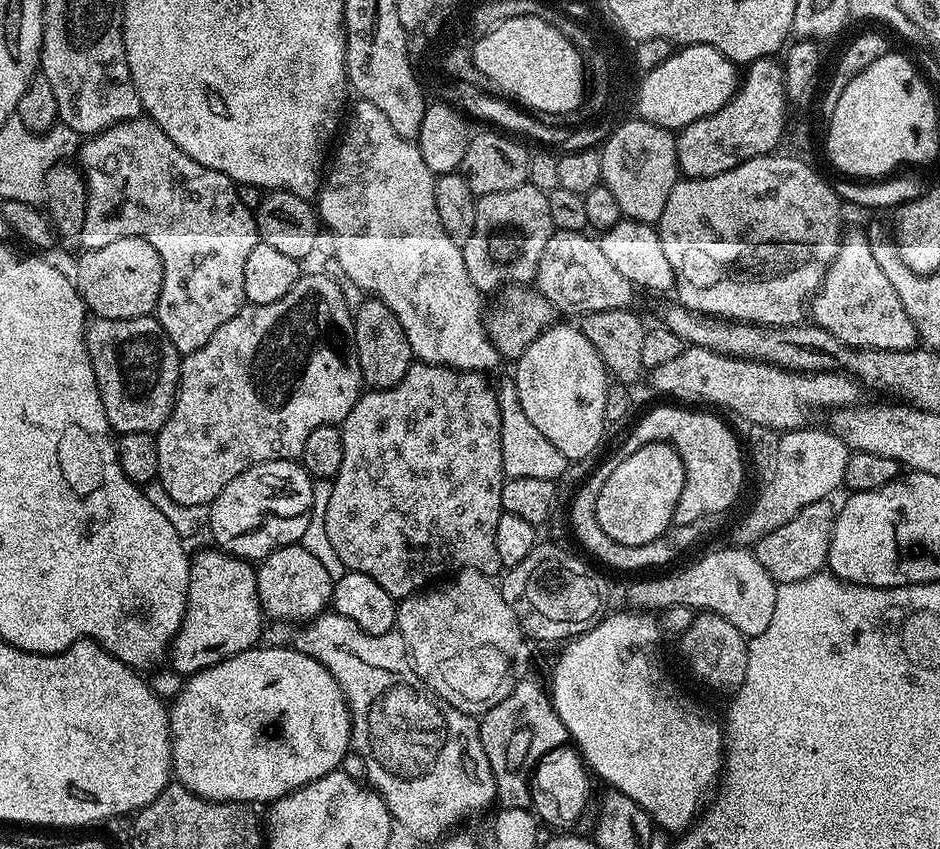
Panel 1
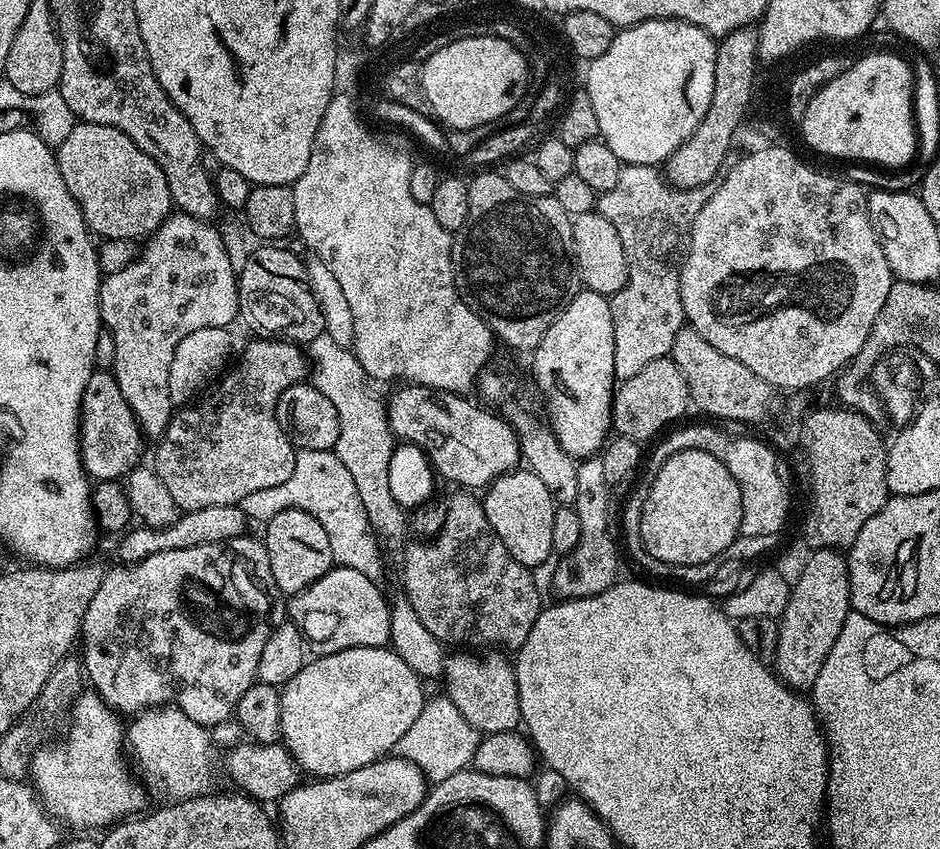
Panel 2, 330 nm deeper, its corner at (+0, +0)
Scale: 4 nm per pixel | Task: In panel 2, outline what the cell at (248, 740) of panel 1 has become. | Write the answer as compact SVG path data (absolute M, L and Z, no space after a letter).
M391 647L351 648L309 659L288 684L283 685L281 698L280 735L288 752L312 778L350 774L362 766L382 760L395 749L396 743L414 720L426 701L421 677Z

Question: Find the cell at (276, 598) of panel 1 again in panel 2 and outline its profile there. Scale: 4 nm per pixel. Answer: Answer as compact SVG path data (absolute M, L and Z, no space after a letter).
M293 508L282 510L282 514L274 514L274 518L267 520L263 528L262 539L266 554L270 554L270 574L274 574L274 582L281 593L301 592L334 567L330 538L326 538L326 530L322 530L314 514Z

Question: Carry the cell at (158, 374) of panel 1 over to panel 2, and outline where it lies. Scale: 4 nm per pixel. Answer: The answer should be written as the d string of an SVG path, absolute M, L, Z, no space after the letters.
M108 370L93 371L86 382L84 397L80 403L80 460L84 471L93 481L123 481L141 463L146 437L140 431L140 423L130 410L130 402L122 398L116 377Z

